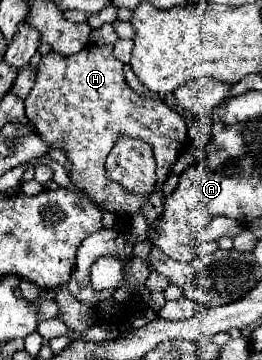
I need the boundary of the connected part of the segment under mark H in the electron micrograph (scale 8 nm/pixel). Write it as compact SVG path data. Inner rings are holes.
M89 45L69 59L61 59L61 55L43 55L35 87L25 99L25 115L39 137L67 155L71 163L71 171L67 175L73 185L125 225L135 213L141 213L147 199L127 195L119 185L105 177L105 157L113 149L117 137L133 137L153 147L157 163L157 191L167 181L187 141L187 125L177 111L165 107L161 101L143 99L129 89L123 79L123 63L113 55L111 45Z

